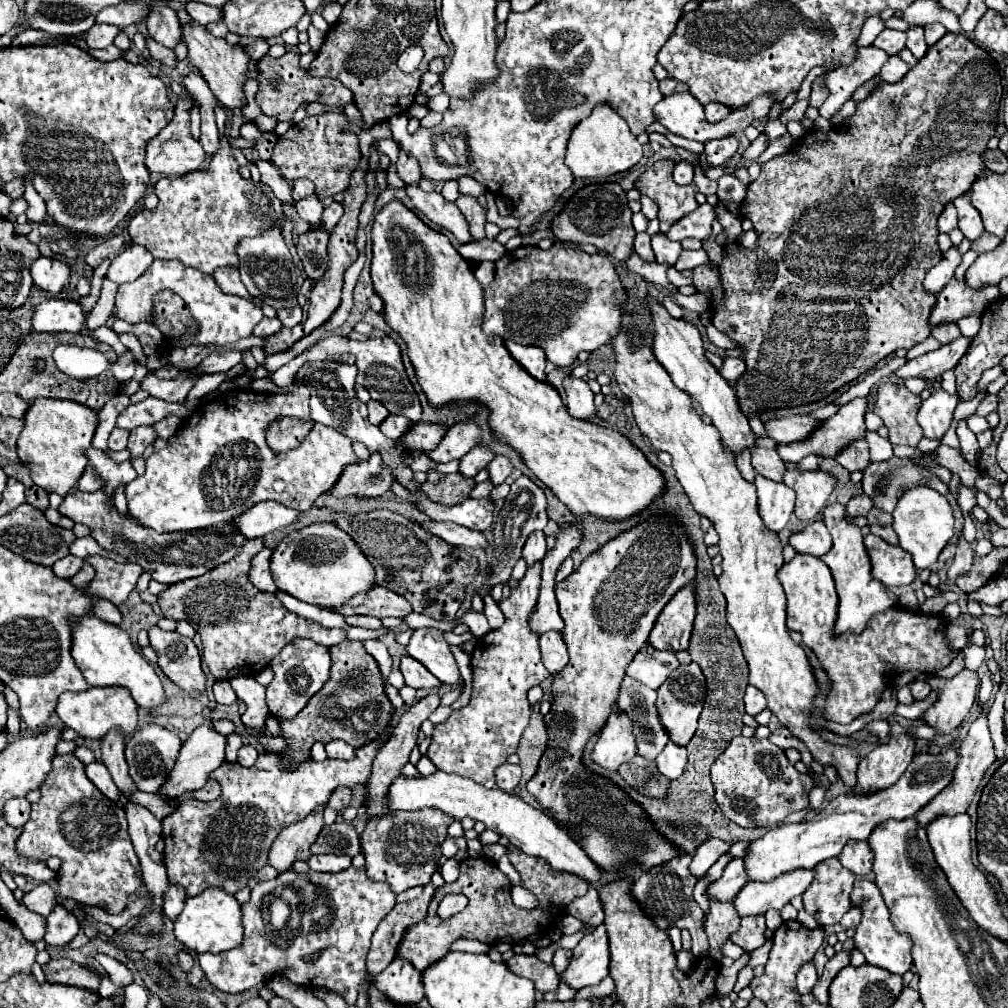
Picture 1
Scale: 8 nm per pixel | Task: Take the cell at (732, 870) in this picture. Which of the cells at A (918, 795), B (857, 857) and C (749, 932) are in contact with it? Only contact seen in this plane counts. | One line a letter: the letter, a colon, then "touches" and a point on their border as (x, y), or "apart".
A: touches (746, 871)
B: apart
C: apart

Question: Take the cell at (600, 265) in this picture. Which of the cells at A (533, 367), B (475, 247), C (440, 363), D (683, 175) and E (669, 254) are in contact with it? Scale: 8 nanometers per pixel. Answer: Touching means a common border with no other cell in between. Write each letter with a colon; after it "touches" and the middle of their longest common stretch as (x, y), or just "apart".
A: touches (529, 344)
B: touches (501, 256)
C: touches (483, 318)
D: apart
E: apart

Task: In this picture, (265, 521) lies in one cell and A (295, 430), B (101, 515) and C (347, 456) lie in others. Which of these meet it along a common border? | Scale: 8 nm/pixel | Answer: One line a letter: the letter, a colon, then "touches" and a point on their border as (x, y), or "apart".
A: apart
B: touches (237, 530)
C: touches (266, 500)

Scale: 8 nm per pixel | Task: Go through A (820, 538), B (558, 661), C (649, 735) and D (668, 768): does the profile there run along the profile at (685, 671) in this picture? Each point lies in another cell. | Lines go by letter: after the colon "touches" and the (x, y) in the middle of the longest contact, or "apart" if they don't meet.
A: apart
B: apart
C: touches (660, 717)
D: touches (676, 743)

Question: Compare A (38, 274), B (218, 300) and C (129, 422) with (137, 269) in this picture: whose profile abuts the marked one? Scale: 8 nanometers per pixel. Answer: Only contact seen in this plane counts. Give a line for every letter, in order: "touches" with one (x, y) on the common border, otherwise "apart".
A: apart
B: touches (140, 275)
C: apart

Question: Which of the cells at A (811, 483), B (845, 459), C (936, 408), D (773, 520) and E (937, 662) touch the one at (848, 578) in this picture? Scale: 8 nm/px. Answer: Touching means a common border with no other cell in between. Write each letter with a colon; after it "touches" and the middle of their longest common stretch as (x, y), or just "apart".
A: touches (824, 507)
B: apart
C: apart
D: apart
E: touches (837, 605)

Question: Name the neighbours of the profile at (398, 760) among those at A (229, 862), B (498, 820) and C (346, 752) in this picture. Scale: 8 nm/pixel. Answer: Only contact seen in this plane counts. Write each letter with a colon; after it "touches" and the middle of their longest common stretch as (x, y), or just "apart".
A: touches (376, 755)
B: touches (387, 792)
C: apart

